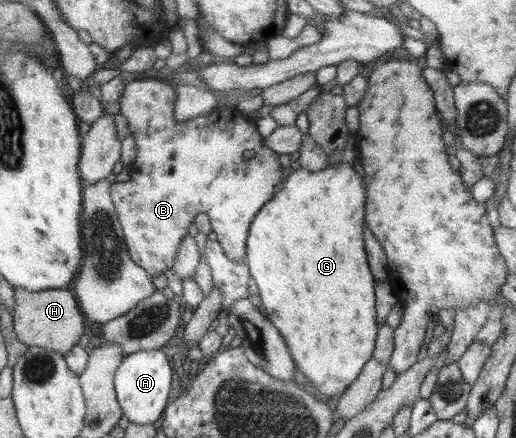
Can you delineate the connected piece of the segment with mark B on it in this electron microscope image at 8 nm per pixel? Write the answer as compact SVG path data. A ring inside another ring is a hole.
M140 78L132 80L125 84L123 94L119 100L120 114L125 117L129 124L129 131L135 138L137 145L137 155L135 162L129 166L131 172L129 173L130 179L123 183L110 184L110 194L119 218L119 223L123 231L123 237L128 249L128 254L131 259L140 265L149 275L161 275L165 270L172 267L175 261L177 250L179 249L182 239L188 235L189 226L193 223L198 213L207 213L210 217L212 231L217 234L217 242L220 243L223 253L231 261L244 261L246 257L246 240L248 232L253 221L253 218L259 213L259 210L273 197L275 193L275 185L281 181L283 177L284 168L279 161L279 155L273 149L265 146L265 140L261 138L261 134L257 130L257 125L251 119L248 119L243 112L237 111L233 108L216 108L208 113L208 115L194 118L183 123L175 121L173 115L173 107L177 100L177 93L173 89L173 84L167 84L165 79L161 78ZM251 150L254 151L254 156L246 160L243 158L243 152Z

